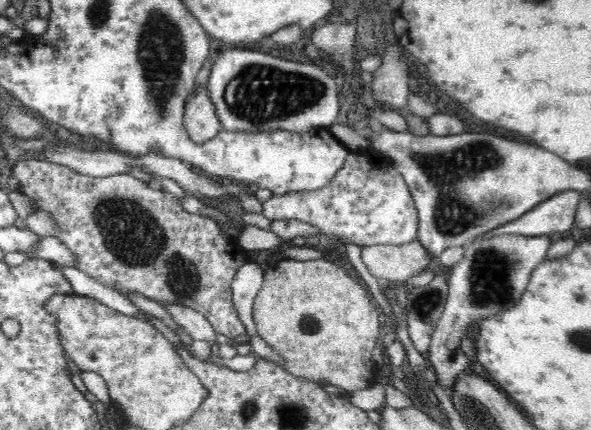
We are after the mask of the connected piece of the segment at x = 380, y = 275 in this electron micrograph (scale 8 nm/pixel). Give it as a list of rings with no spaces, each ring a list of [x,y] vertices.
[[[419,240],[404,245],[375,245],[361,247],[361,258],[368,267],[369,272],[381,281],[392,281],[395,283],[409,283],[413,276],[421,274],[433,261],[433,256]]]

